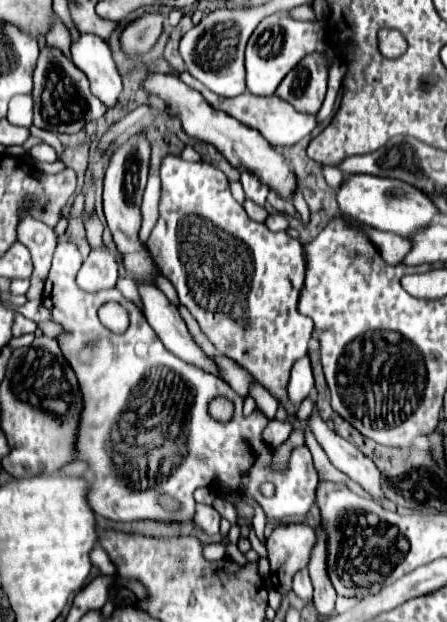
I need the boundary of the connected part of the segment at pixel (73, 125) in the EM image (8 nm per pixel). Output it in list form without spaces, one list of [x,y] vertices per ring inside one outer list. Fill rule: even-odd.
[[[45,44],[39,52],[33,82],[35,104],[51,104],[51,132],[55,134],[75,134],[87,122],[101,118],[107,110],[107,106],[103,106],[97,96],[91,96],[87,76],[83,76],[83,72],[79,72],[79,68],[75,68],[75,64],[59,48],[49,44]]]

